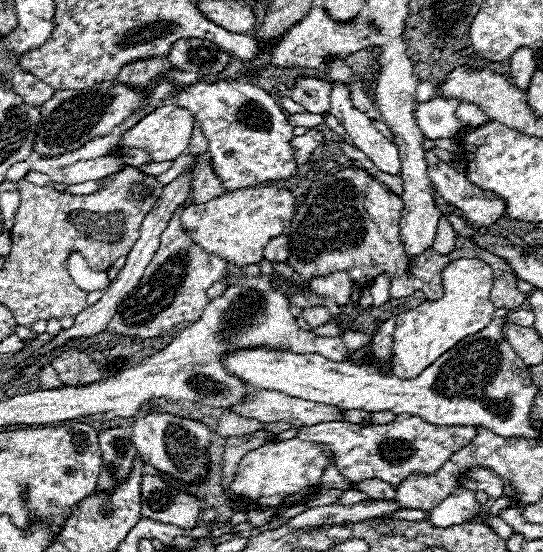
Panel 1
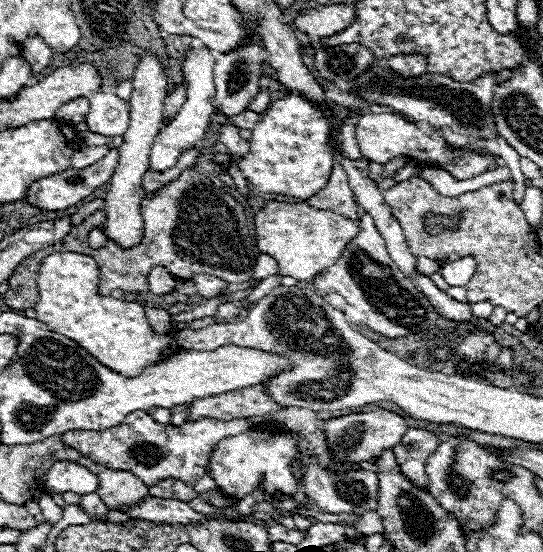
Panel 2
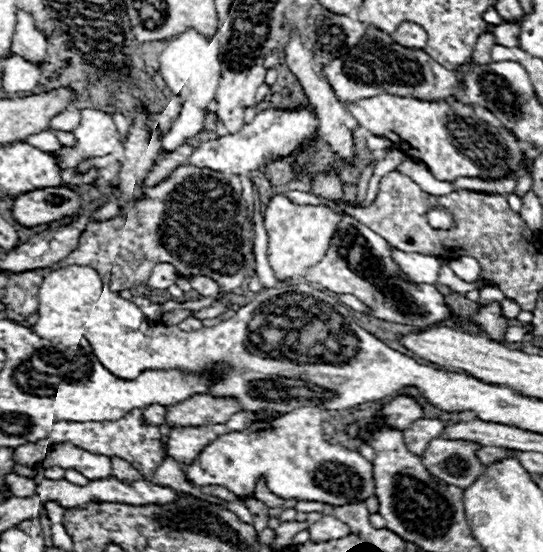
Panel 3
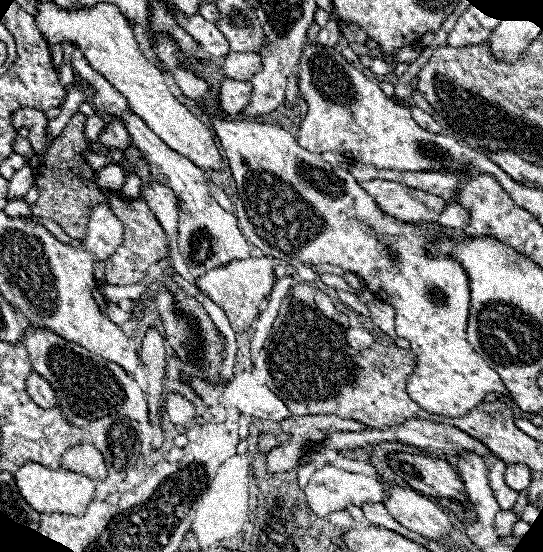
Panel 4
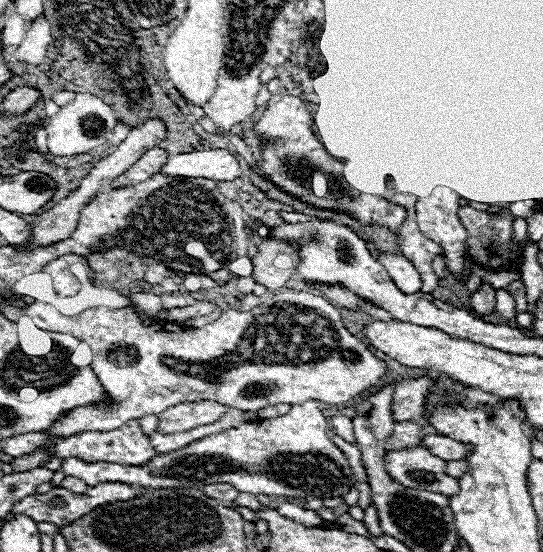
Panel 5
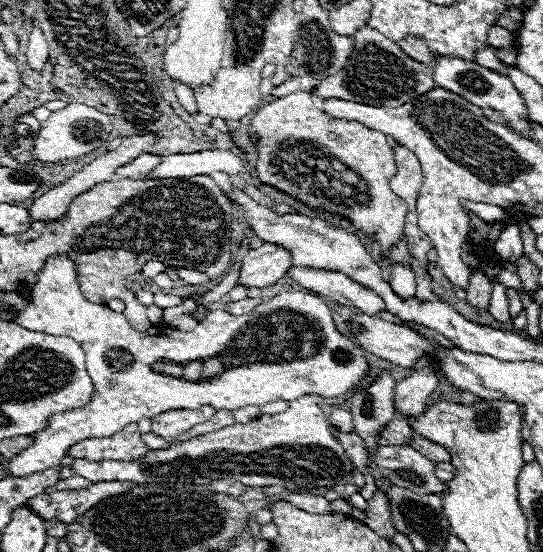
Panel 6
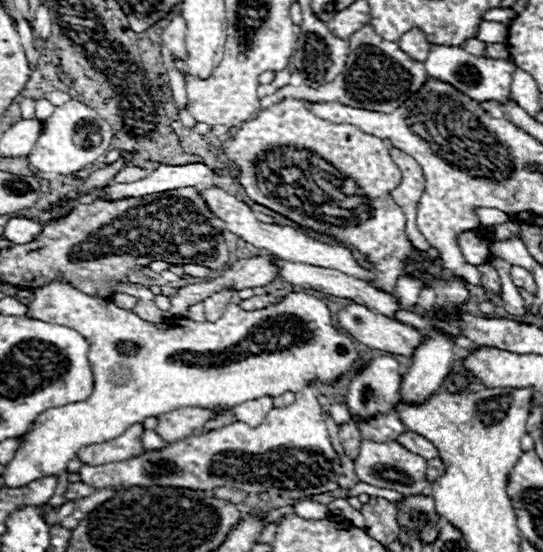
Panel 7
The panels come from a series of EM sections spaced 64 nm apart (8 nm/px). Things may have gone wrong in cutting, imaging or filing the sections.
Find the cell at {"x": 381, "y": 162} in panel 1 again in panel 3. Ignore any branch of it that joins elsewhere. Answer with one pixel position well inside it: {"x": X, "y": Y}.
{"x": 186, "y": 66}

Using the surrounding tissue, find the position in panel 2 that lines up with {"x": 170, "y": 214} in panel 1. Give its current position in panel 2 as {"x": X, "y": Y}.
{"x": 374, "y": 221}

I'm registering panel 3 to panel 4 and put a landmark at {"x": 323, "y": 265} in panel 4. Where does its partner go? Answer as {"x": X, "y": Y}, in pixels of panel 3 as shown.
{"x": 219, "y": 318}

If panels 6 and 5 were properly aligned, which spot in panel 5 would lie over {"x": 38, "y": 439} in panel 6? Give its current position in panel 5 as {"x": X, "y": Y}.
{"x": 35, "y": 437}

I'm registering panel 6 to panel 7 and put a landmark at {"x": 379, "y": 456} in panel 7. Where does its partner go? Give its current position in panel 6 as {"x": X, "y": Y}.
{"x": 381, "y": 454}

